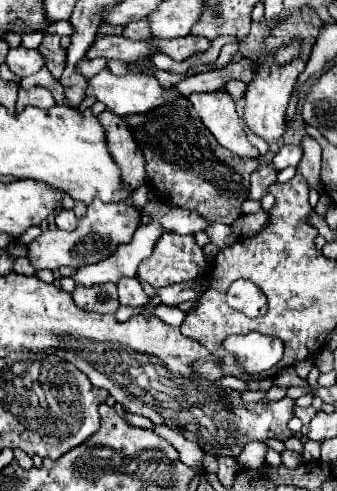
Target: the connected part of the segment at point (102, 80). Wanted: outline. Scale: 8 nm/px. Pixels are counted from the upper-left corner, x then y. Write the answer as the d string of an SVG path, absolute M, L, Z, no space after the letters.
M102 69L98 75L88 79L86 95L96 97L116 115L134 115L150 111L158 105L168 103L156 77L148 75L114 75Z

